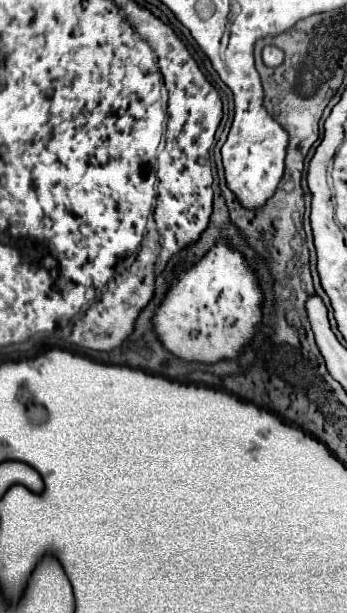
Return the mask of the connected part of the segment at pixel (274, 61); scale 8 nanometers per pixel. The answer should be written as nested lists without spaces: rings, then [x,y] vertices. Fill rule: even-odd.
[[[265,45],[263,47],[263,63],[267,67],[277,67],[283,63],[283,51],[275,45]]]

